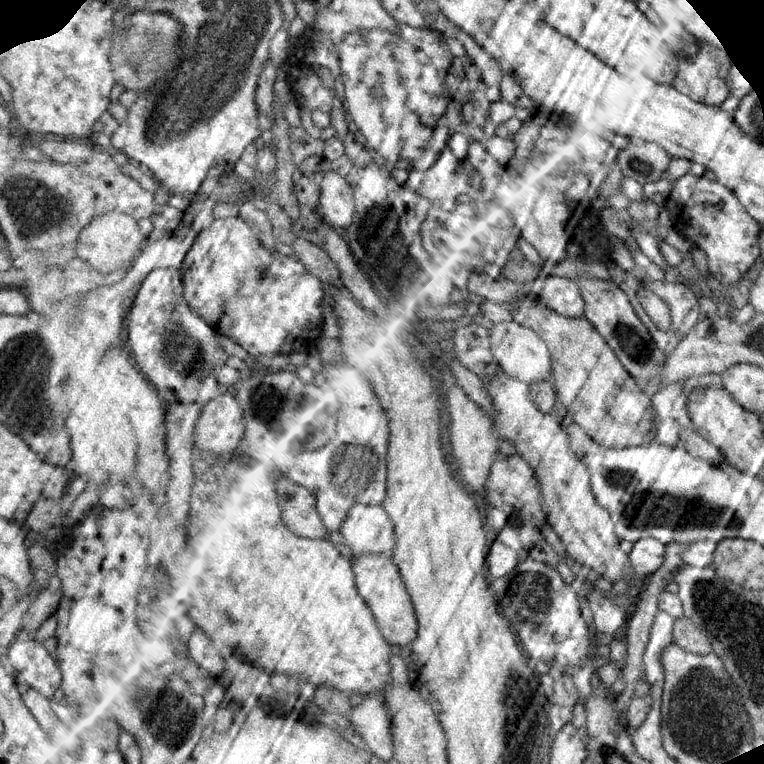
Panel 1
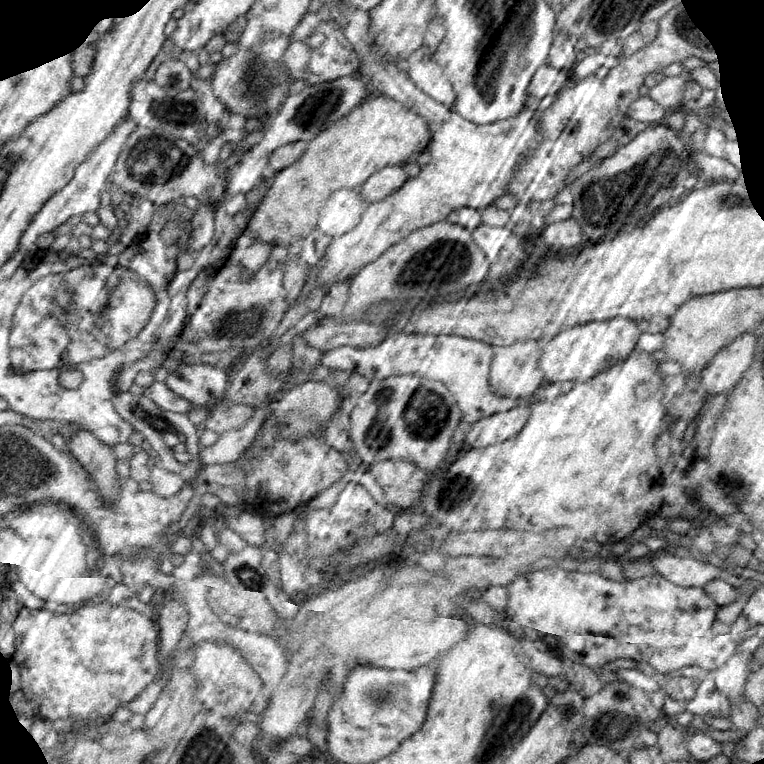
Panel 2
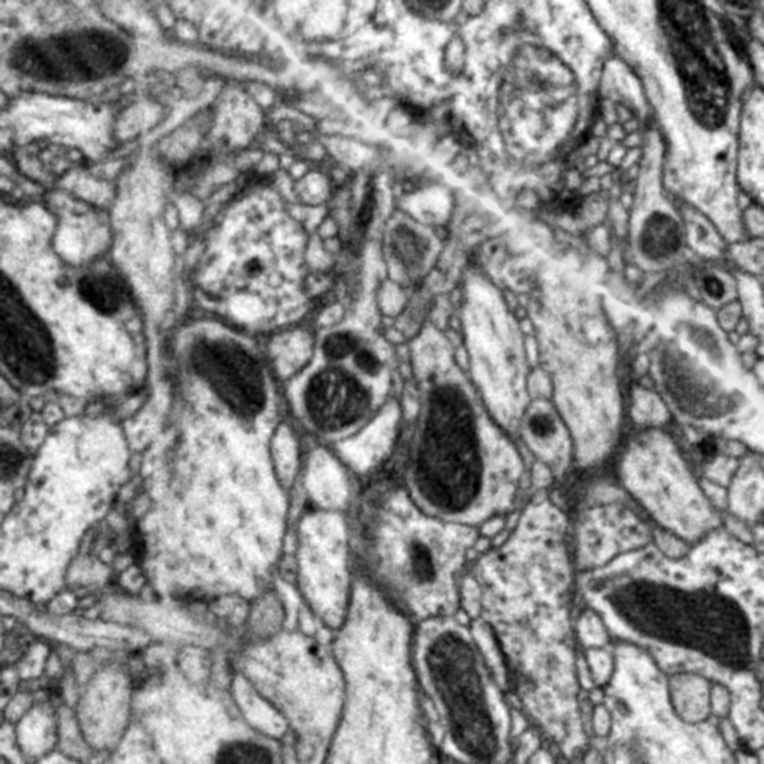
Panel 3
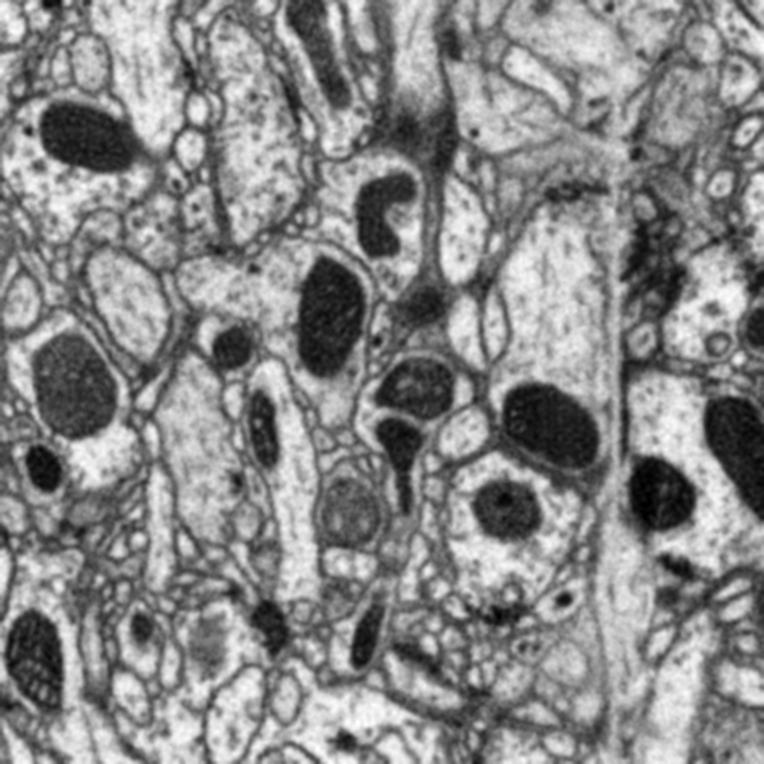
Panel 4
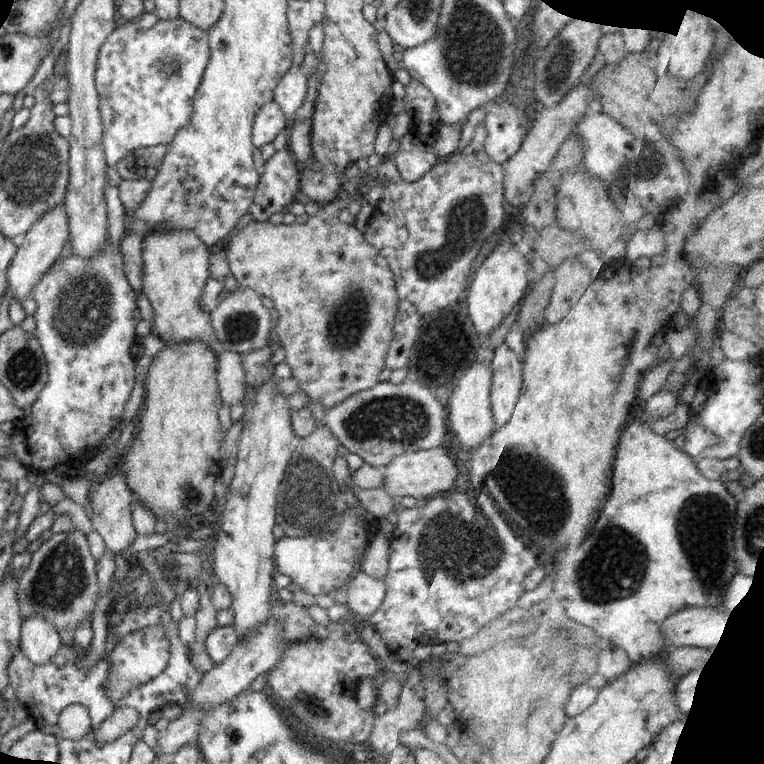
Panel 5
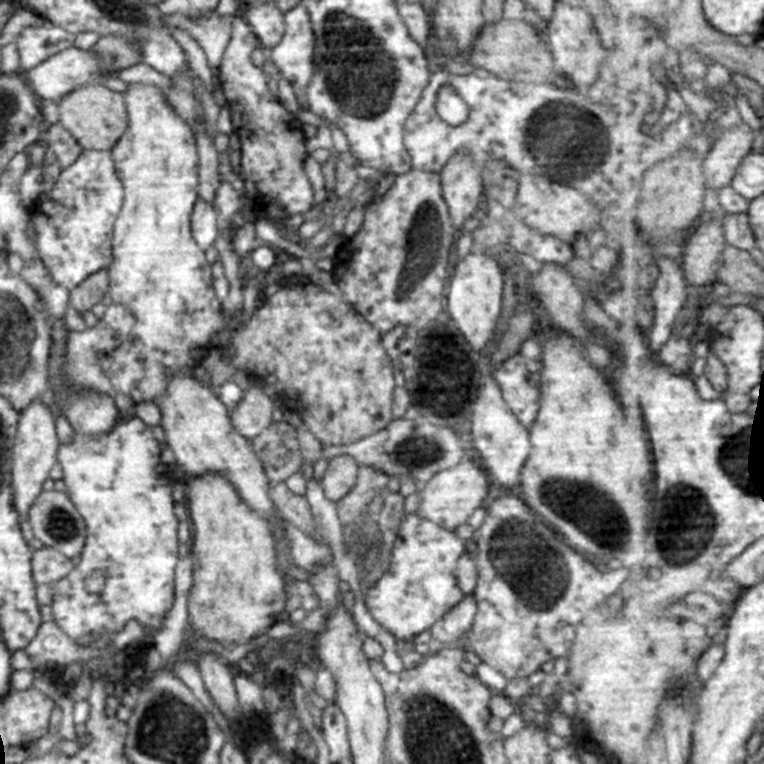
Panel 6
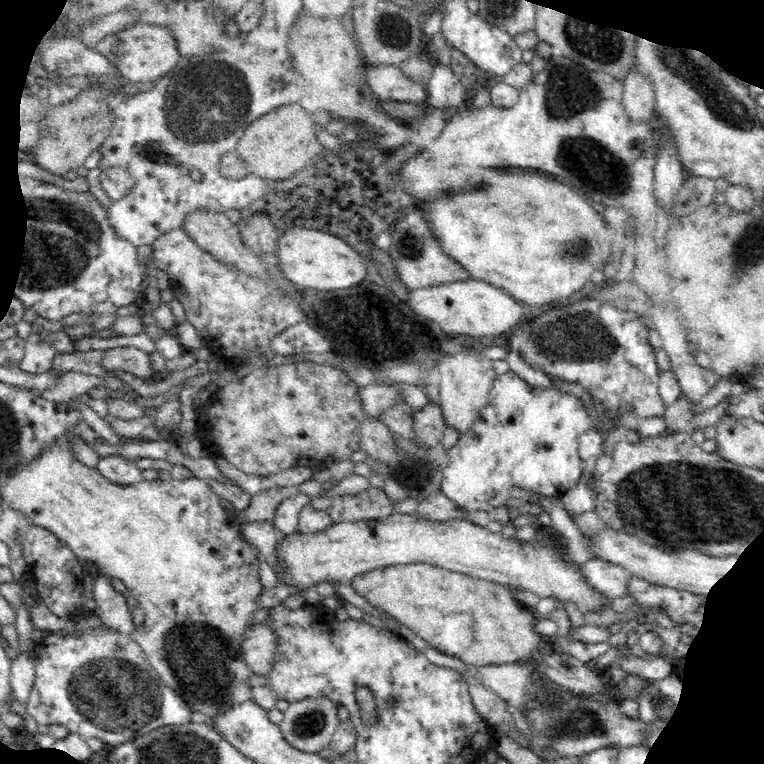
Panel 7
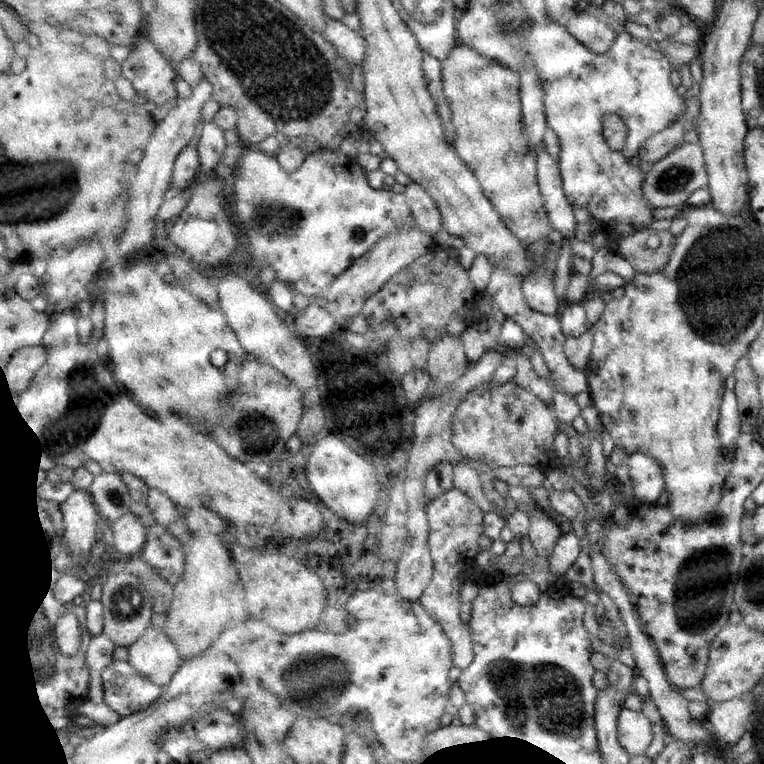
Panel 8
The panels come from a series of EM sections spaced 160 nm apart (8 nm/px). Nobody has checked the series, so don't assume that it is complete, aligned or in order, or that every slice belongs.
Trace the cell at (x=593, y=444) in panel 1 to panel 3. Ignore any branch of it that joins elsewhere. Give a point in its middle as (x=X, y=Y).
(x=707, y=613)

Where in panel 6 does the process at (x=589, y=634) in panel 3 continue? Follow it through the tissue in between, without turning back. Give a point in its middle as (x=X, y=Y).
(x=204, y=217)

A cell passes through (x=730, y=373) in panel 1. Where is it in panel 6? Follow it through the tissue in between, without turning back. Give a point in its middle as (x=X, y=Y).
(x=34, y=451)

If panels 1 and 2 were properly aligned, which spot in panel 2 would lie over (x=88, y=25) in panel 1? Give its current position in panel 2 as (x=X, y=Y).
(x=41, y=621)

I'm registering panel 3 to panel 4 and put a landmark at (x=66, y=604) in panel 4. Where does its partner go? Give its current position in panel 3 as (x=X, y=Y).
(x=680, y=139)

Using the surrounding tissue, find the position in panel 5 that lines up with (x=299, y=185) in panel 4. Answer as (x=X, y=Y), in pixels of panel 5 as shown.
(x=362, y=180)

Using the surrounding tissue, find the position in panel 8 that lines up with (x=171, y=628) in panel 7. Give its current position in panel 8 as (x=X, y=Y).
(x=716, y=339)

